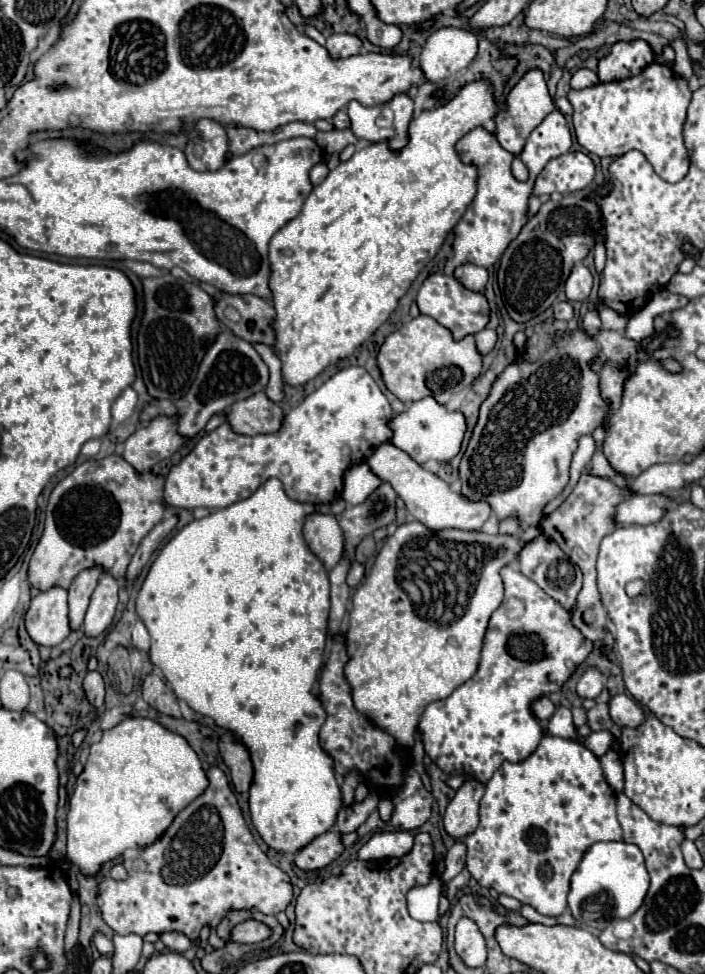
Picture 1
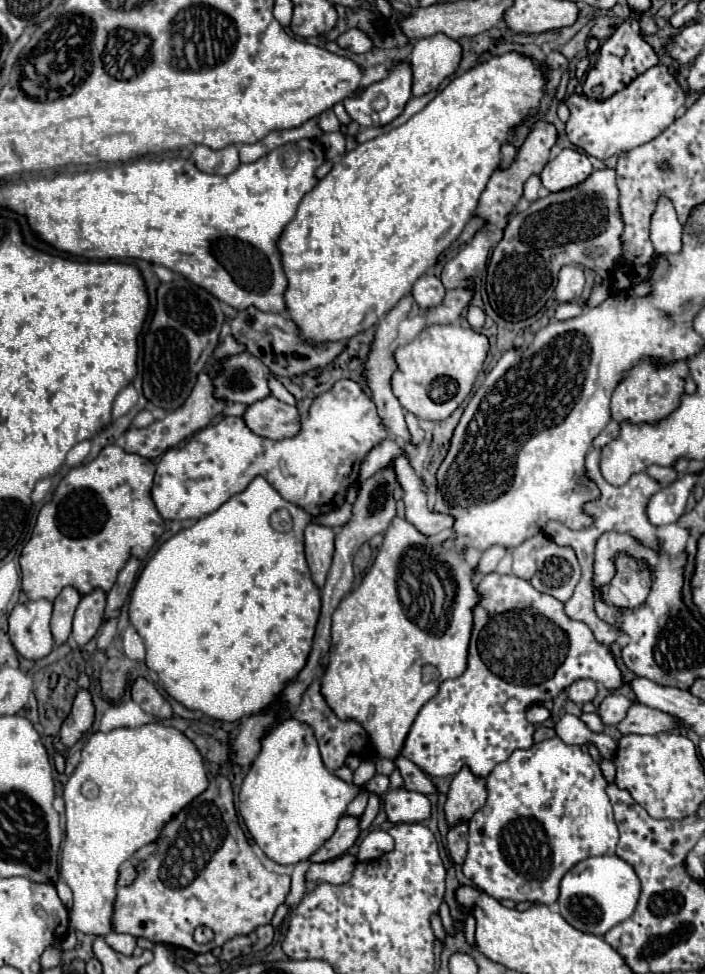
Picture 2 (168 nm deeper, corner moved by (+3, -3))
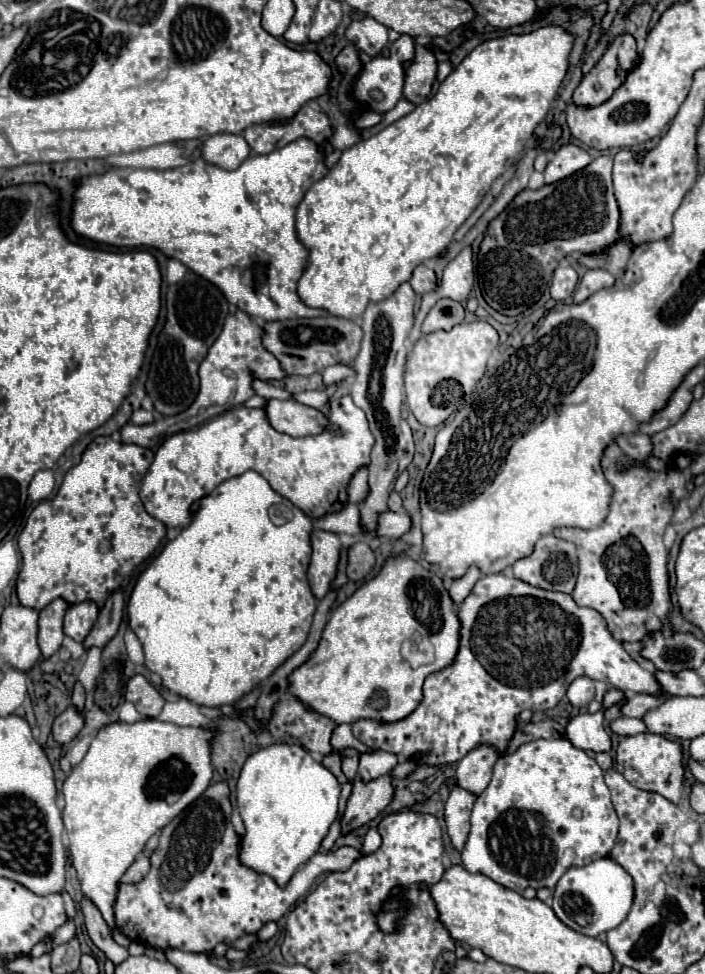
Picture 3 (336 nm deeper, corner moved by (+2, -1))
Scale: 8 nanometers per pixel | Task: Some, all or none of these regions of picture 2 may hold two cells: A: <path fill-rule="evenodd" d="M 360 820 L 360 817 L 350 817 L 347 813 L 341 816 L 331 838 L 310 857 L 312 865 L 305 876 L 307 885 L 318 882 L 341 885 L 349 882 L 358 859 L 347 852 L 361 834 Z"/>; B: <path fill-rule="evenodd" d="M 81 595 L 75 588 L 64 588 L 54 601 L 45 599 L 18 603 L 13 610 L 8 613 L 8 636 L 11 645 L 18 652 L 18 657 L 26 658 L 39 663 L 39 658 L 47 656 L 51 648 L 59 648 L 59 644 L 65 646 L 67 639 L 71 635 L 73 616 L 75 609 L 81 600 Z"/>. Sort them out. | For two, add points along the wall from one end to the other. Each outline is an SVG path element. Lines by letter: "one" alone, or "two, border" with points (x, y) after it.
A: two, border (346, 853), (342, 853), (333, 859), (312, 863)
B: two, border (52, 601), (49, 629), (55, 647)

